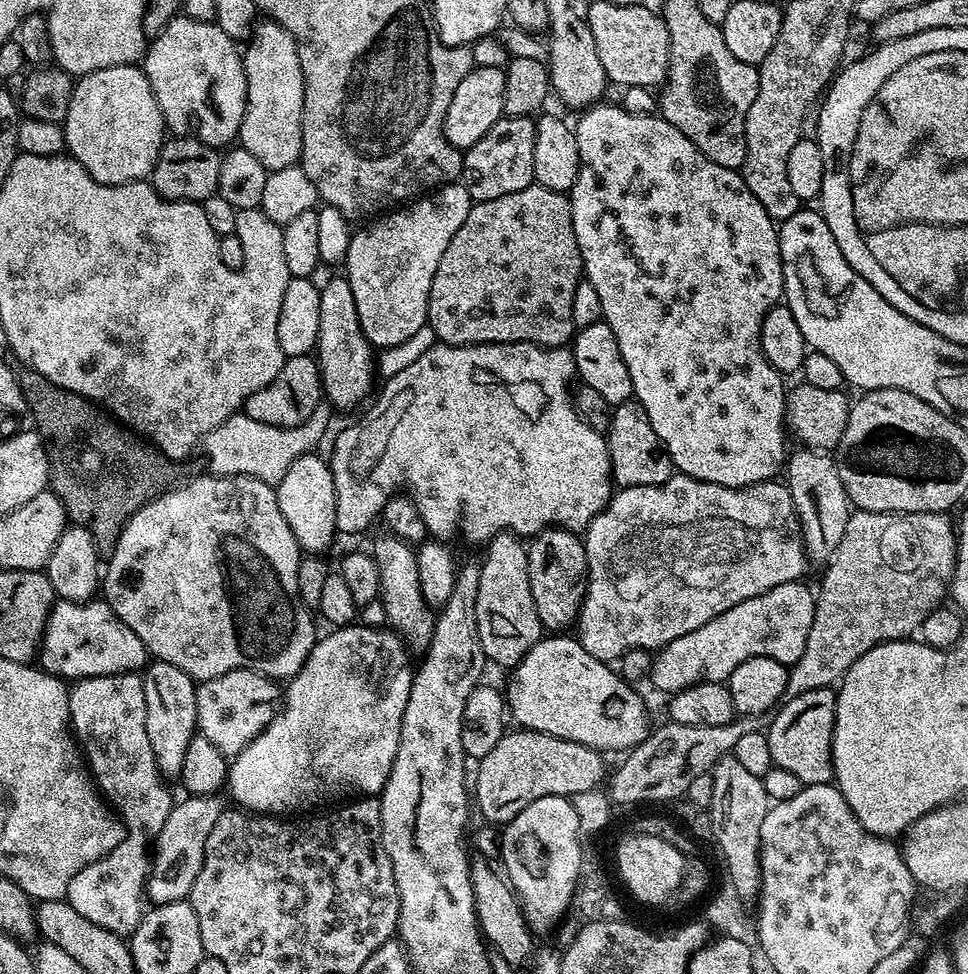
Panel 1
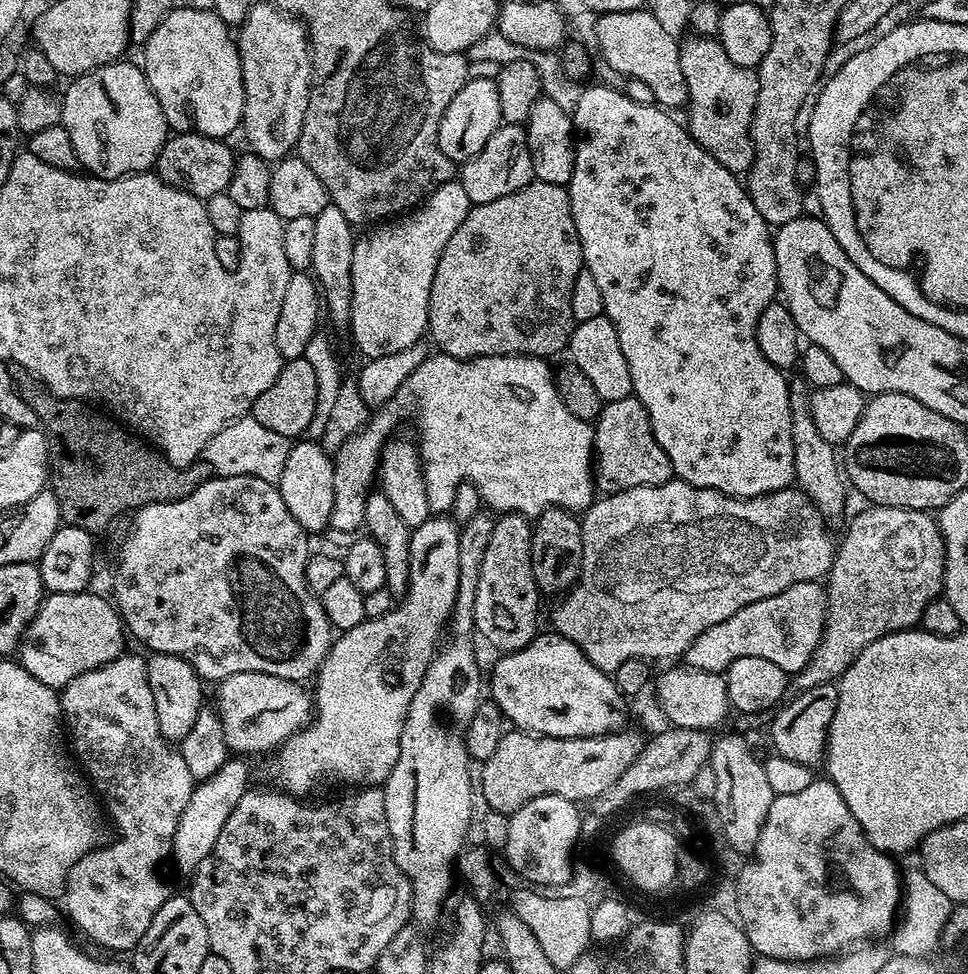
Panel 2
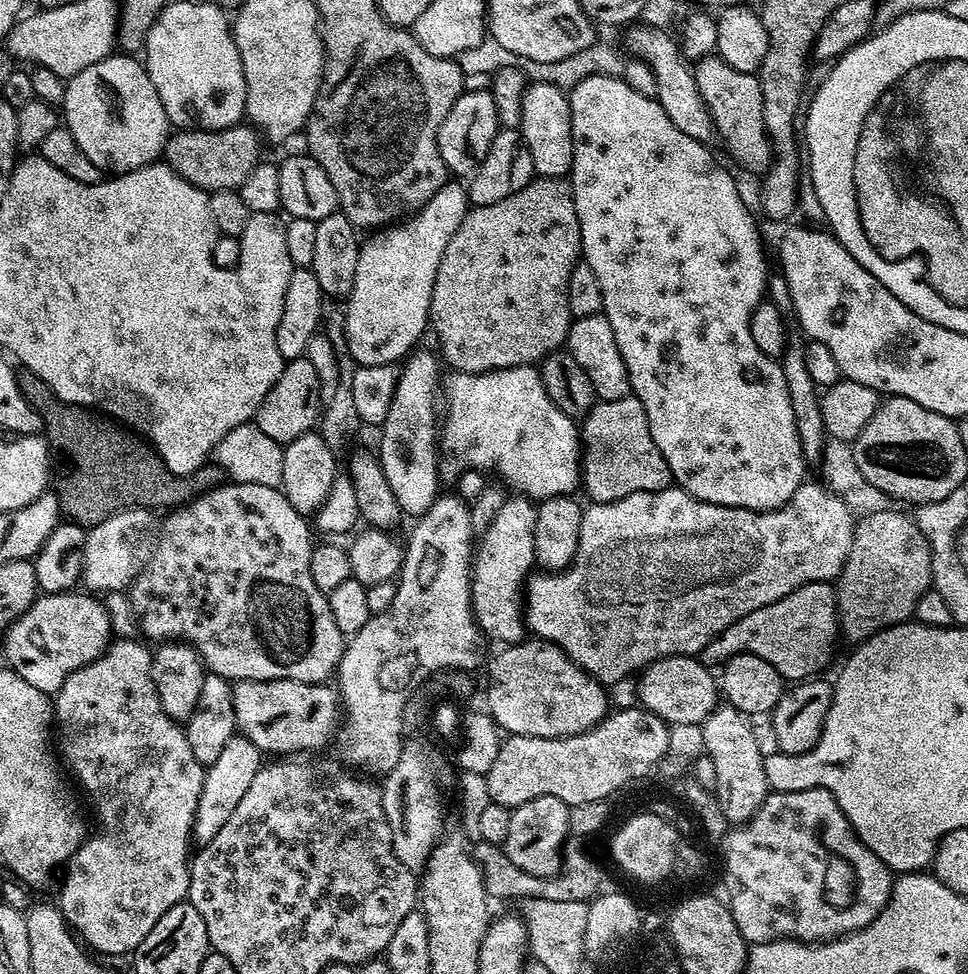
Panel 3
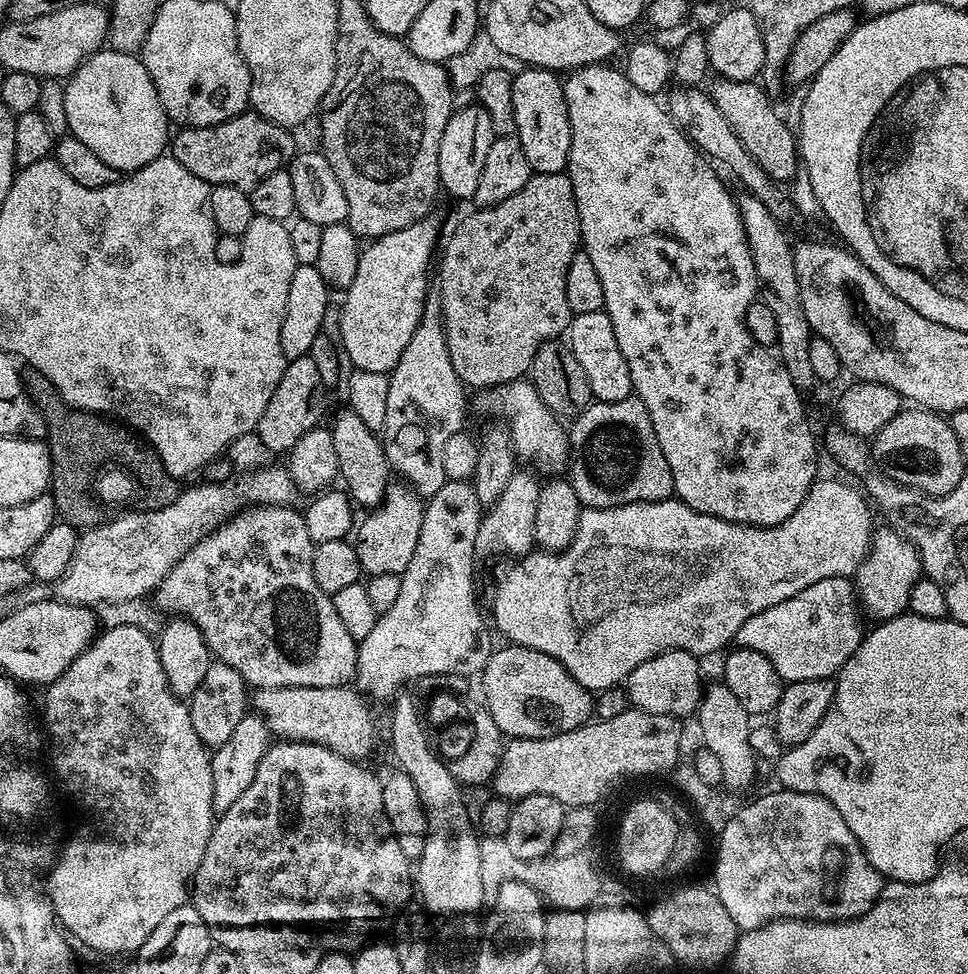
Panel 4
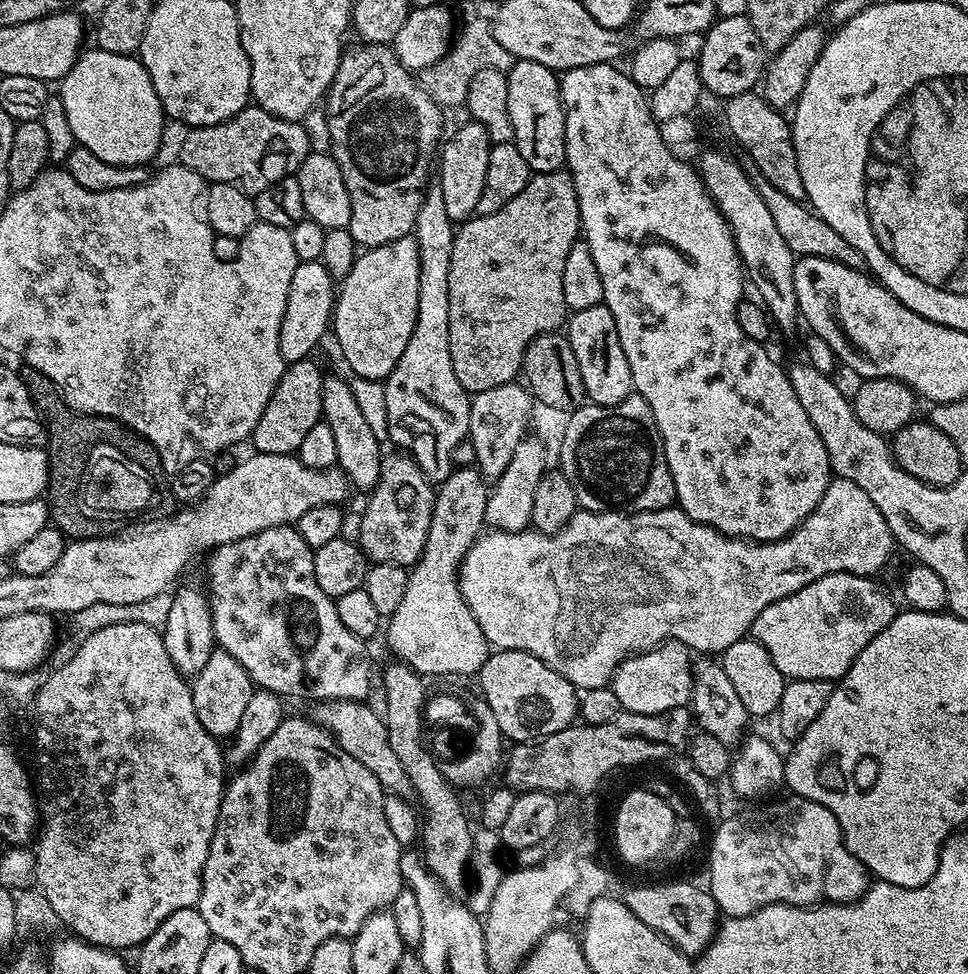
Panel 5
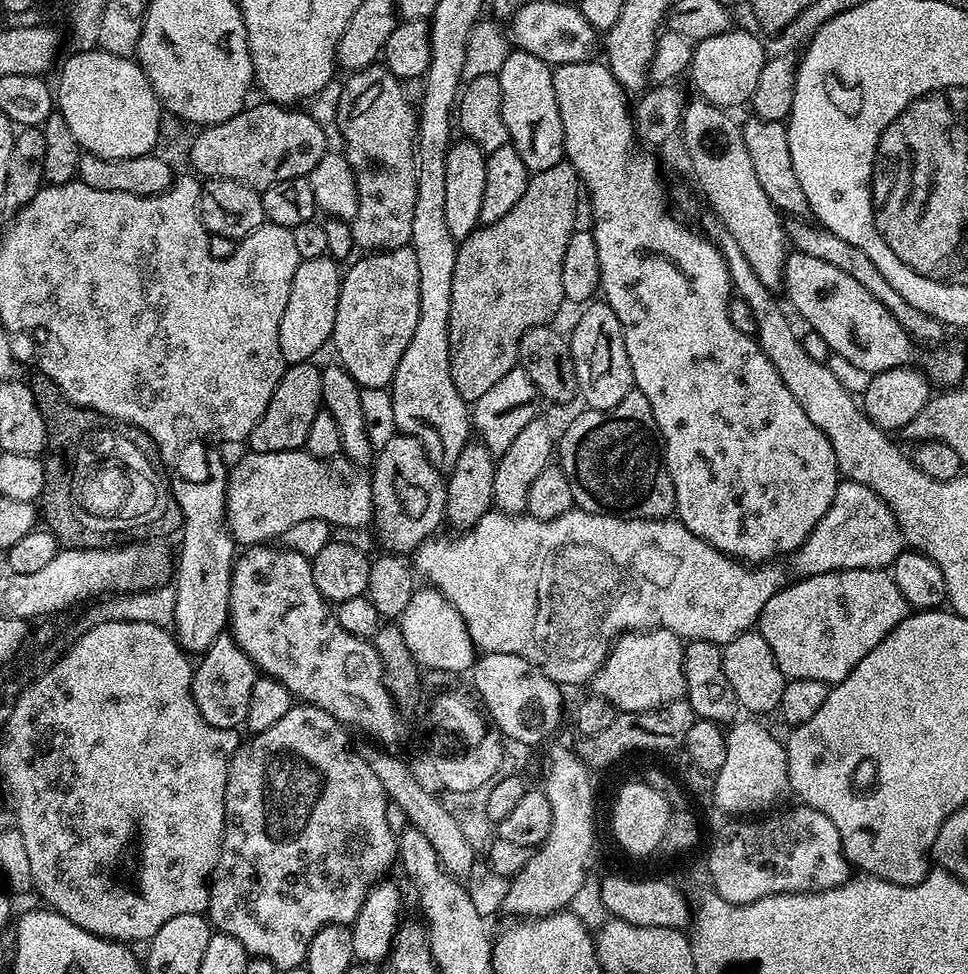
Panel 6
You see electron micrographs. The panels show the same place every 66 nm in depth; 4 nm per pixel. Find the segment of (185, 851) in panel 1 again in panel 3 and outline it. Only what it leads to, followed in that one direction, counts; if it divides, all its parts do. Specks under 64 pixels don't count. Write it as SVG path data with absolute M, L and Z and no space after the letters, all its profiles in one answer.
M239 734L232 736L230 742L226 742L222 754L210 765L207 765L204 774L202 794L198 800L198 810L192 827L192 839L197 845L203 846L211 842L214 834L230 822L230 814L238 807L238 802L250 790L250 782L254 782L254 774L262 767L262 753L258 746L254 746L252 740Z

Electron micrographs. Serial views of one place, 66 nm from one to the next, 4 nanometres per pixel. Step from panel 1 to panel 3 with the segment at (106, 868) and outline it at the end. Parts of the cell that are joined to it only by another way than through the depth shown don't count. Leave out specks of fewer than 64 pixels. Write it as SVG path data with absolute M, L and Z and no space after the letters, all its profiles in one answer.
M120 638L109 644L106 651L94 662L74 670L74 674L70 674L70 678L66 678L66 682L62 682L60 691L54 696L54 728L58 733L59 755L67 767L68 764L72 767L72 772L80 779L81 786L96 799L96 820L100 823L100 829L97 832L95 829L81 844L80 849L68 859L62 872L64 881L60 884L58 907L63 912L65 920L78 933L79 939L93 953L105 952L108 956L126 955L125 957L135 953L136 948L142 942L142 938L146 938L146 934L150 934L150 930L154 930L158 918L162 918L162 914L166 914L166 910L170 910L170 906L187 901L188 873L190 871L188 847L193 847L194 844L192 827L194 826L194 818L198 810L198 800L202 794L206 771L205 765L200 764L198 758L194 758L194 750L190 750L190 742L184 733L184 728L177 721L171 720L162 706L152 677L152 652L150 648L132 639Z

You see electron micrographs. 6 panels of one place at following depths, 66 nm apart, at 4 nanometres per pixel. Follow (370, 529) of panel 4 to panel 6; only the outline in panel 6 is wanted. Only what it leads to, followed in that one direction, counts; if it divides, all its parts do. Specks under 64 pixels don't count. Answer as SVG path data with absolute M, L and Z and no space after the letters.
M397 434L375 453L370 465L374 529L385 553L412 554L441 531L446 517L445 473L438 471L426 458L422 442L413 436Z

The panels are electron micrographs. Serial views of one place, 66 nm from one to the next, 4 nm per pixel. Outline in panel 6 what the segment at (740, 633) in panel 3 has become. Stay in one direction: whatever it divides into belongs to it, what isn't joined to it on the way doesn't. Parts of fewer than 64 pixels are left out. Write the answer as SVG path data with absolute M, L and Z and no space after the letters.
M855 568L796 578L785 584L762 606L758 630L774 650L774 662L788 680L817 680L831 686L841 684L909 612L902 590L887 571Z

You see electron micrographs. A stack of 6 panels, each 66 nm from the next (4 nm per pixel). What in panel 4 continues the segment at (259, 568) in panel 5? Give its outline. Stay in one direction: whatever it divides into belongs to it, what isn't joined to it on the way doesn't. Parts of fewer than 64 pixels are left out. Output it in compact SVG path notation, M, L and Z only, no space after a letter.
M269 504L267 506L256 506L251 510L241 510L235 516L224 521L215 532L208 533L203 540L199 540L195 546L192 547L188 553L182 557L180 561L170 570L170 574L166 574L166 578L162 578L162 582L158 585L154 593L154 604L161 613L164 614L179 614L183 619L194 622L194 626L198 626L198 630L202 630L202 638L206 638L206 646L209 652L219 663L226 666L234 666L234 670L238 670L238 674L242 674L244 683L251 686L253 689L257 688L286 688L288 686L310 687L310 688L343 688L349 683L356 675L356 654L358 651L358 642L354 638L350 638L346 626L342 626L342 621L338 619L338 614L332 605L332 597L326 595L323 590L318 586L318 582L314 582L314 566L312 559L314 558L314 545L310 538L310 530L306 530L306 522L303 515L299 511L295 512L295 507L285 506L282 504Z

